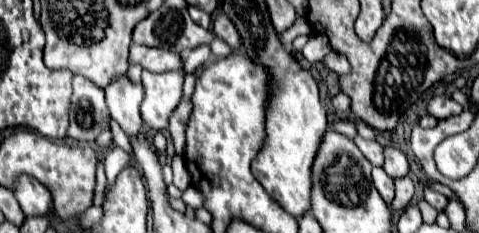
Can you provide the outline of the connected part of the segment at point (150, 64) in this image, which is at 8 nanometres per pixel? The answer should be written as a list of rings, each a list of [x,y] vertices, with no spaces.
[[[133,43],[131,47],[131,59],[133,63],[141,63],[147,71],[183,71],[183,57],[177,51],[171,49],[159,49],[159,47],[145,47]]]

